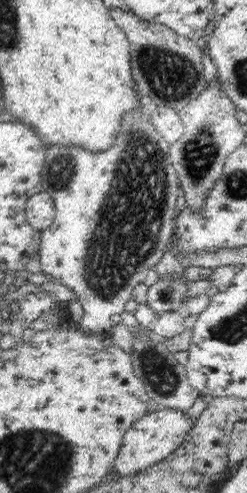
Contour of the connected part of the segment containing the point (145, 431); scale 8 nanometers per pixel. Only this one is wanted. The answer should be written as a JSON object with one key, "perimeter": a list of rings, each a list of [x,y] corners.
{"perimeter":[[[152,408],[123,436],[122,446],[119,455],[115,458],[112,474],[130,476],[159,463],[186,440],[194,423],[195,421],[192,421],[183,409]]]}

